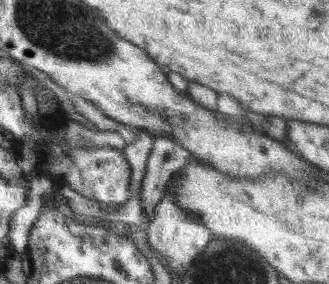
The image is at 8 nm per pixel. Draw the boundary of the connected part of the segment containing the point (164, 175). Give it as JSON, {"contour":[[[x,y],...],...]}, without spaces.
{"contour":[[[157,137],[147,160],[147,169],[141,188],[143,208],[150,220],[154,217],[155,205],[163,198],[172,174],[191,161],[191,153],[175,143],[171,137]]]}

